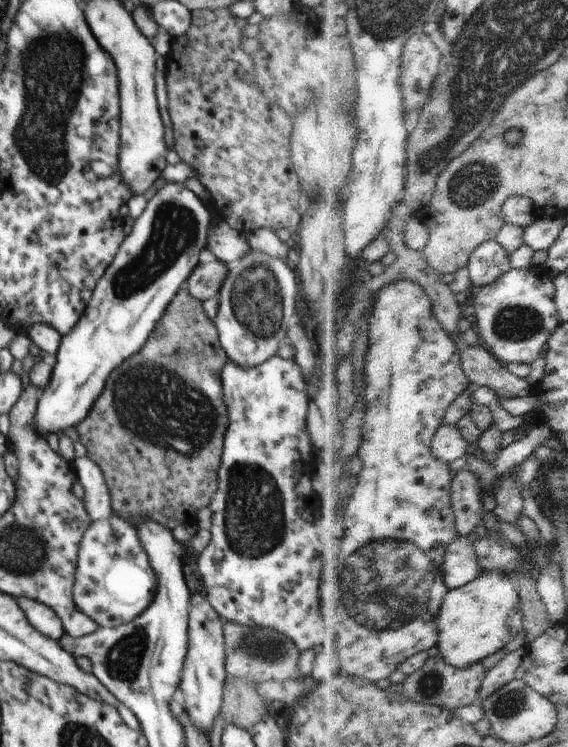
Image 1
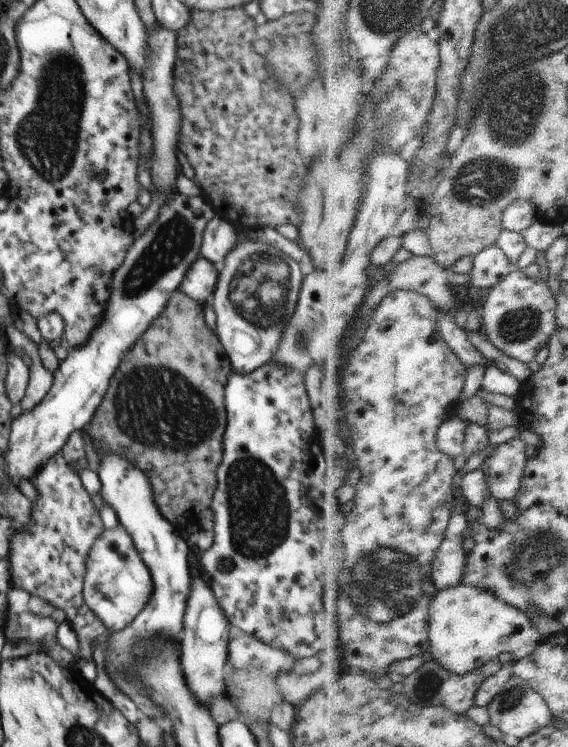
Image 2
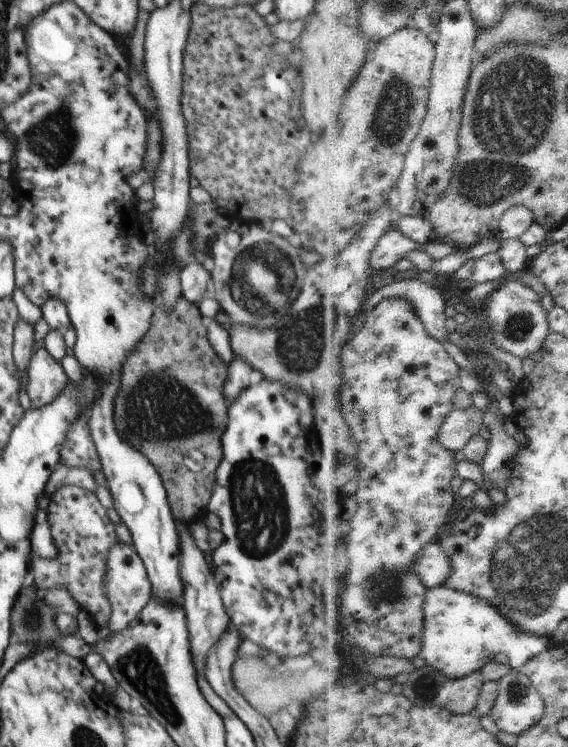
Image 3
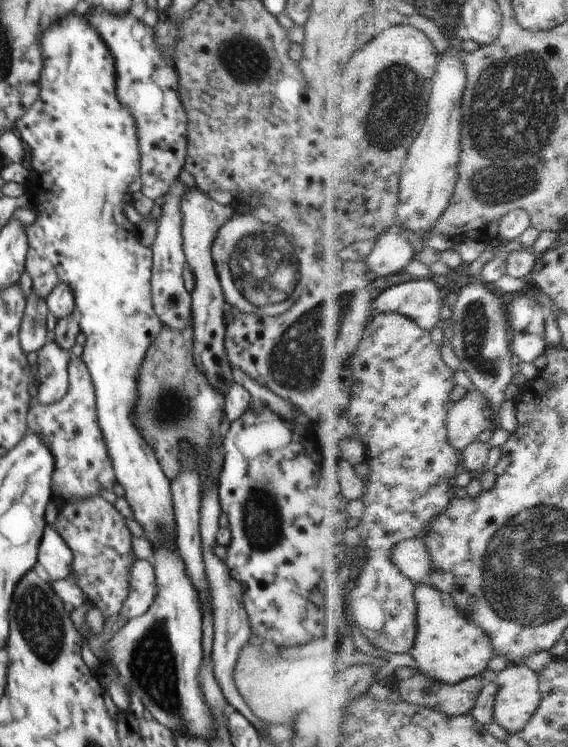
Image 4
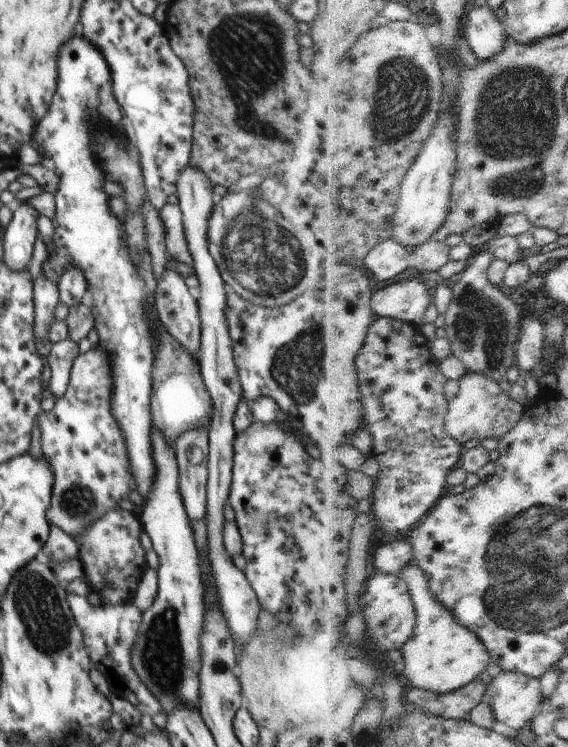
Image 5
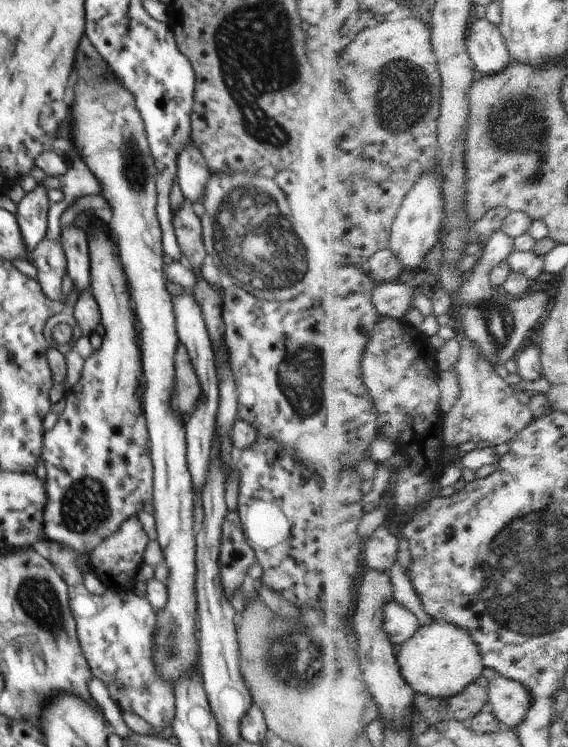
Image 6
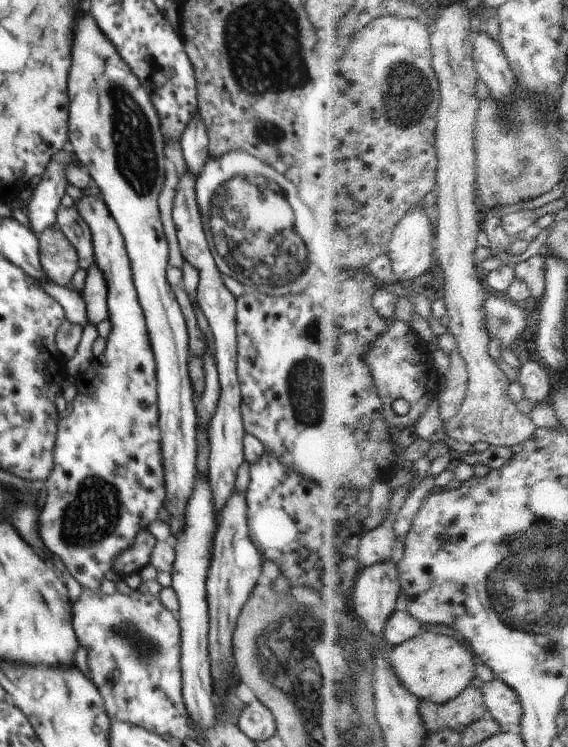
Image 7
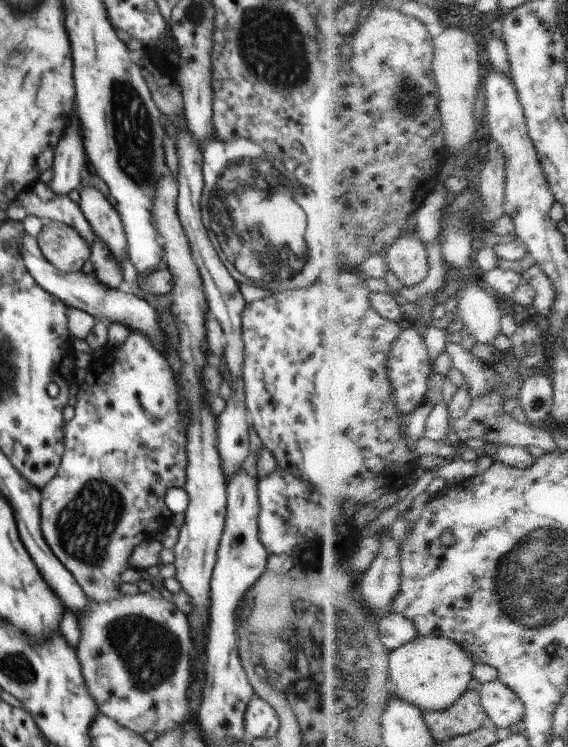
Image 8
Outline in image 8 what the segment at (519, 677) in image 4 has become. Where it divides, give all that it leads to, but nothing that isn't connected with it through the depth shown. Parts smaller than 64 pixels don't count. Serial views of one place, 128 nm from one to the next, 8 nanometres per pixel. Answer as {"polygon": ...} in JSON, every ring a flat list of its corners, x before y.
{"polygon":[[502,680,488,682,481,690,489,718,502,729,511,729,526,716,524,700]]}

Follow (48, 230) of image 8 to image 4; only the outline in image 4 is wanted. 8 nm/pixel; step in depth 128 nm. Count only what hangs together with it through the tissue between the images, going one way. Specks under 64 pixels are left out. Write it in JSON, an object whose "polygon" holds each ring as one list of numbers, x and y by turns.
{"polygon":[[36,291,30,292,25,304,24,316,19,332,21,347,29,354,41,349,46,342,47,300]]}

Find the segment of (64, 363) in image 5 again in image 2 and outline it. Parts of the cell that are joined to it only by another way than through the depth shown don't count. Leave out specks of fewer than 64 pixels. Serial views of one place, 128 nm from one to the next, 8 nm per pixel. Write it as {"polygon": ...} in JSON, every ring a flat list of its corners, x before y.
{"polygon":[[5,327,10,349,25,349,32,360,29,367,29,381,21,405,24,411,32,410,53,385,53,372,44,366,39,355,39,345,15,327]]}

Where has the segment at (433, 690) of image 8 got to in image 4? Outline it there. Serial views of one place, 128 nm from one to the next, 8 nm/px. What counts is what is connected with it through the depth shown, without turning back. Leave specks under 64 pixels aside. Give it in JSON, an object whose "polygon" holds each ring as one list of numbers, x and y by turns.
{"polygon":[[417,583,415,595,419,602,419,636,410,654,417,660,420,674,431,676,447,686,459,685,488,670,495,655,495,644,484,627,465,615,455,604,455,598,450,593,438,590,430,583]]}

